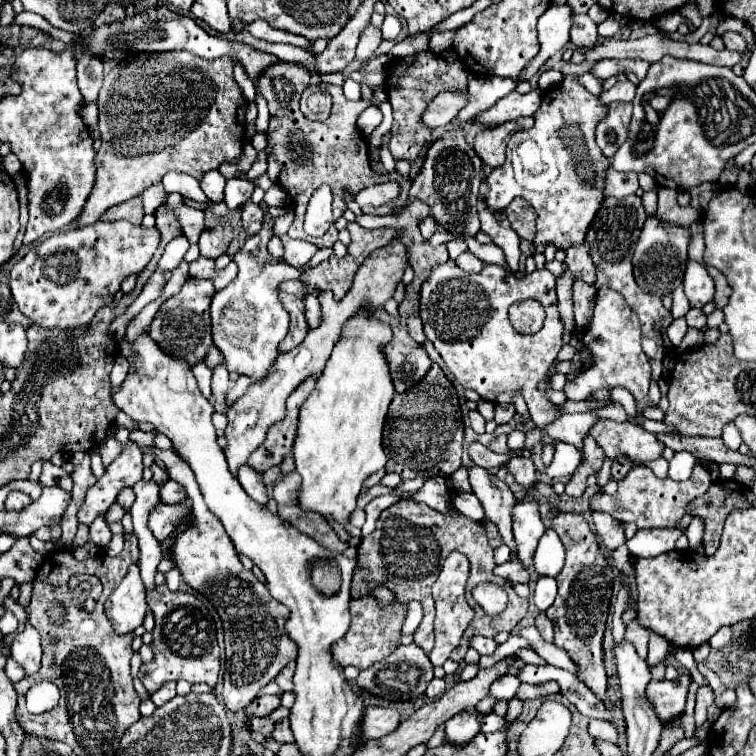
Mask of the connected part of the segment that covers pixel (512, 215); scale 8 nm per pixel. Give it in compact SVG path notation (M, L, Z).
M515 197L507 209L505 209L511 227L517 231L519 237L523 239L535 239L535 211L531 209L531 205L527 201L523 201L521 197Z

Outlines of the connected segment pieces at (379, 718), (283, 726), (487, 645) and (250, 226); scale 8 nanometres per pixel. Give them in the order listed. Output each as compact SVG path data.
M367 707L363 725L361 725L361 739L379 739L389 735L399 723L403 715L397 709L387 709L387 707Z
M283 719L283 721L279 721L279 723L275 725L273 739L275 739L277 743L281 743L281 745L295 741L295 739L293 739L293 733L291 733L291 727L289 727L289 719Z
M471 637L469 645L473 649L477 649L481 655L491 655L495 651L495 647L497 647L495 639L489 639L489 637Z
M245 201L241 219L243 219L243 229L245 229L249 235L259 233L261 225L263 225L263 217L265 217L265 213L263 213L263 209L261 209L259 205L255 205L253 201Z

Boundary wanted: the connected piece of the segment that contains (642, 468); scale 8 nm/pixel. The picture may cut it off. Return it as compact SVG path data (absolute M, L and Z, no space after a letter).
M635 465L629 475L619 483L617 493L597 493L591 497L591 511L599 509L605 513L611 513L621 523L633 521L639 529L651 529L651 527L675 527L677 519L685 515L685 507L691 499L697 495L703 495L707 487L711 485L711 471L701 465L701 473L695 471L687 481L673 481L669 477L659 479L647 465Z

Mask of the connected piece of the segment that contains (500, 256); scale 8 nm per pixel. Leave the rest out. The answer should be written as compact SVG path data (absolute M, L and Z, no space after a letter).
M465 235L465 243L467 243L469 251L471 251L473 255L477 255L479 259L483 259L483 261L487 261L487 263L497 263L499 267L507 267L507 269L511 271L507 259L505 259L503 249L497 247L495 243L487 243L487 245L483 245L483 243L479 243L473 235L469 235L469 237Z

